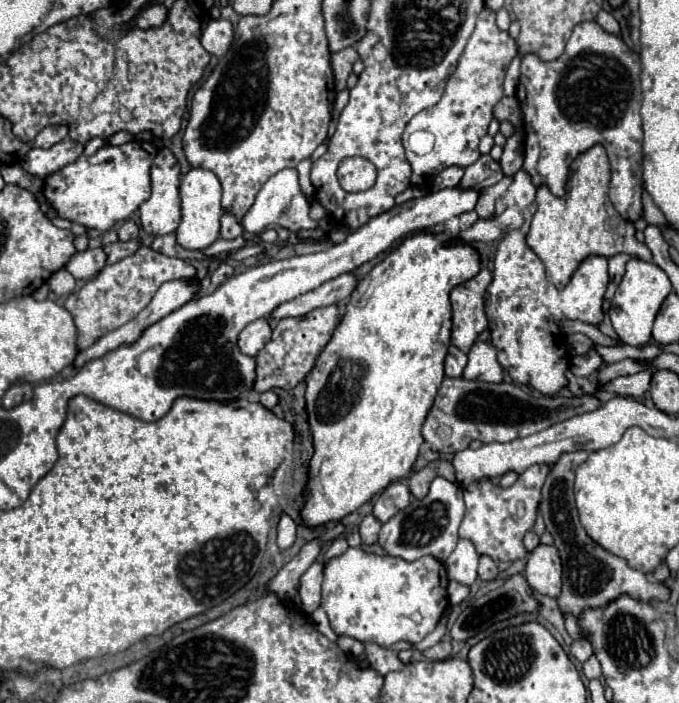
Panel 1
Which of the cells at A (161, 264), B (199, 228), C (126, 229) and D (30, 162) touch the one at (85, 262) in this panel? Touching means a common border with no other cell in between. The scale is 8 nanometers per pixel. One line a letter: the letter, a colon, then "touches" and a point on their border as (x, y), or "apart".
A: touches (94, 276)
B: apart
C: apart
D: apart

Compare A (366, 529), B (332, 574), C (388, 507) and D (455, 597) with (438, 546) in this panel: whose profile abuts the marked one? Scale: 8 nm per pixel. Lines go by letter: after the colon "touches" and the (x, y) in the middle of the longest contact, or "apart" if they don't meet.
A: touches (378, 533)
B: touches (415, 559)
C: touches (397, 511)
D: apart

